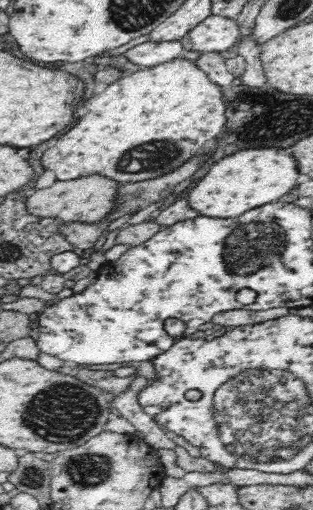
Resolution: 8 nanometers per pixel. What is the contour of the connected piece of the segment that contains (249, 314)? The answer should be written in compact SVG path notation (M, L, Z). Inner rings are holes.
M288 307L270 308L270 310L227 310L226 312L219 312L212 318L212 323L216 327L238 327L245 325L256 325L268 320L277 320L290 314Z

